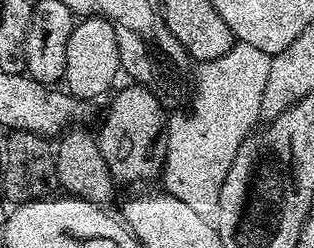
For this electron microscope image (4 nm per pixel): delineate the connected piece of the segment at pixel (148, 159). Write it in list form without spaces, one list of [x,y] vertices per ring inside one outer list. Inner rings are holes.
[[[139,84],[127,85],[121,85],[111,95],[112,103],[104,114],[100,134],[98,130],[95,135],[96,143],[102,148],[106,168],[110,168],[117,183],[152,182],[155,178],[157,181],[164,173],[170,114],[169,111],[164,111],[167,110],[165,103],[154,96],[154,92]]]

